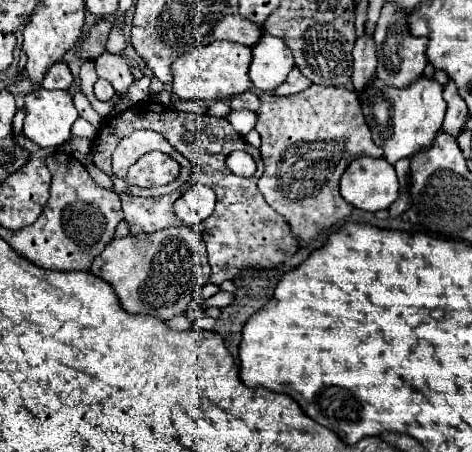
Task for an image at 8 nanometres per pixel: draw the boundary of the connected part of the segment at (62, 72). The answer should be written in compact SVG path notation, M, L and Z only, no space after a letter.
M55 63L51 69L47 69L41 87L43 89L69 89L73 83L73 77L69 73L69 67L65 63Z

